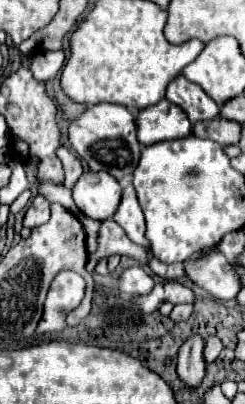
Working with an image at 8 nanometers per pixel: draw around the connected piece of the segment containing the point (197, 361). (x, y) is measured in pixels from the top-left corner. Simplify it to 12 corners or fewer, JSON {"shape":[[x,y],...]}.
{"shape":[[188,337],[178,351],[178,377],[196,387],[206,373],[204,339]]}

